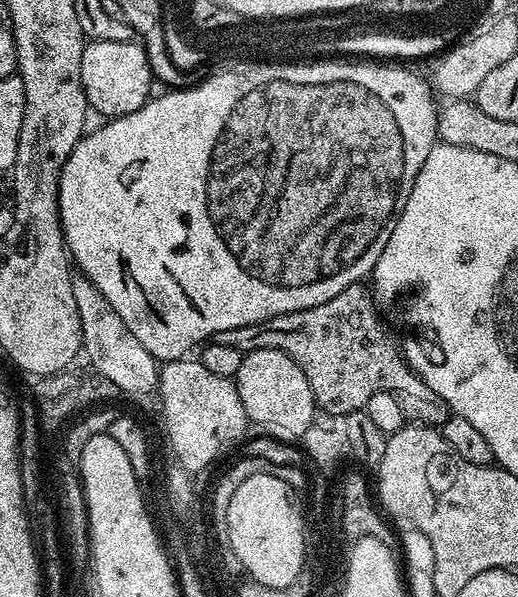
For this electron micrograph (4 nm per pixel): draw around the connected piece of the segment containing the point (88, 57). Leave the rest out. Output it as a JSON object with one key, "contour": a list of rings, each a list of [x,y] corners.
{"contour":[[[91,40],[84,43],[81,54],[81,82],[92,113],[100,112],[103,118],[114,118],[141,110],[151,99],[149,96],[151,79],[151,67],[142,43],[135,40],[129,42]]]}

